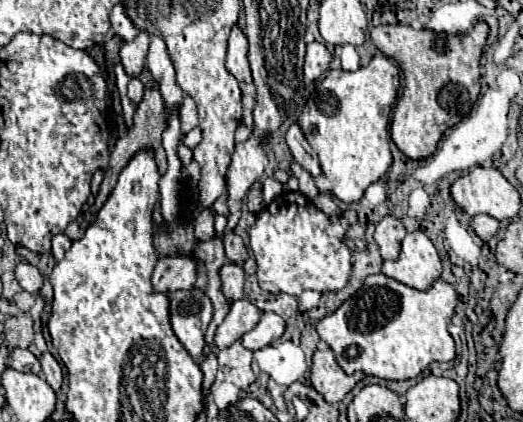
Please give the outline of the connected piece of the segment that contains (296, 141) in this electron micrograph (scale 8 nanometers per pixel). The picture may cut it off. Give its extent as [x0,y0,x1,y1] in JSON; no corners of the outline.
[287,124,321,176]

